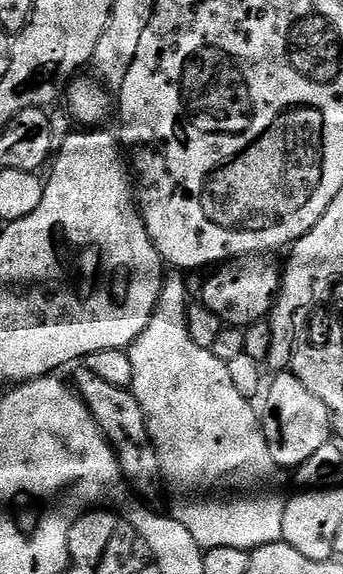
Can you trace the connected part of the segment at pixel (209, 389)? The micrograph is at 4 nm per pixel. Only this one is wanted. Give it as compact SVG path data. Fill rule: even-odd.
M181 272L169 273L164 275L161 283L159 300L157 301L153 318L140 336L130 344L128 352L131 360L131 372L133 373L131 389L135 400L139 400L139 404L143 408L143 416L147 420L149 435L155 444L157 455L159 456L161 477L165 480L168 497L170 499L173 497L172 517L176 518L179 524L183 524L183 528L187 528L187 532L191 532L191 536L195 536L195 540L201 546L202 551L207 551L211 548L239 548L240 550L251 551L263 544L279 542L283 532L283 508L287 498L286 495L281 495L281 482L277 479L279 467L277 461L271 456L271 448L267 448L267 440L261 427L258 411L255 409L255 406L253 410L254 403L250 399L245 398L243 392L239 392L239 388L235 388L235 383L231 381L231 372L227 363L219 360L219 356L215 356L208 345L200 346L193 339L193 334L189 331L189 314L185 311L189 306L189 286L185 283L186 275Z

